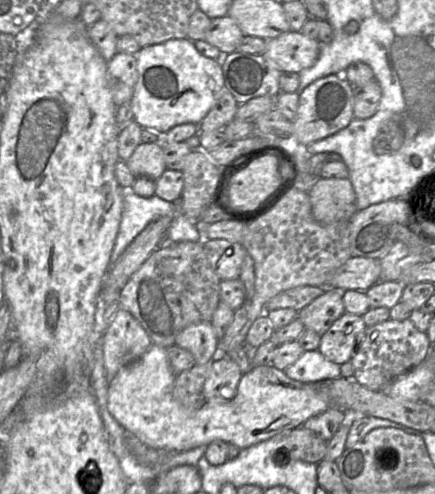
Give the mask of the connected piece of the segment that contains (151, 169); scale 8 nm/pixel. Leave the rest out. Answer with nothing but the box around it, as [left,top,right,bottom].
[126,143,166,181]

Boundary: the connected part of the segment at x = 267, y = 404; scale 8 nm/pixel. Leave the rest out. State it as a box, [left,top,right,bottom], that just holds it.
[107,344,333,451]

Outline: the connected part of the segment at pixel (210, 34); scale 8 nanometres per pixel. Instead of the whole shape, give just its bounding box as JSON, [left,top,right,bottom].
[204,15,244,54]

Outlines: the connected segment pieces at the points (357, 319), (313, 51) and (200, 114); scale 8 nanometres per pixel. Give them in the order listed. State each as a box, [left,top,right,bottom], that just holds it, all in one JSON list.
[[318,312,366,365],[263,31,319,73],[131,38,225,132]]

